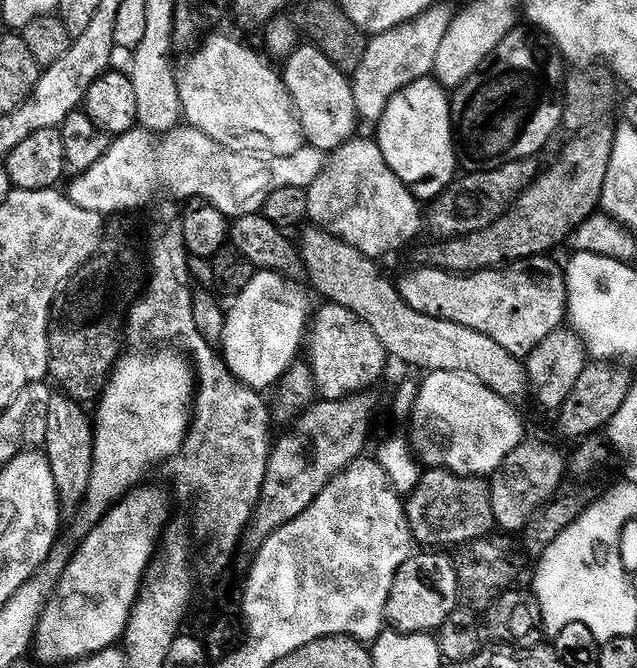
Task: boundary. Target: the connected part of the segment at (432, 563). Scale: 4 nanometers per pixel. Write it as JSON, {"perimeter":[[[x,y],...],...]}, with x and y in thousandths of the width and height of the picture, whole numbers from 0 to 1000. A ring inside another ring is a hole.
{"perimeter":[[[669,823],[648,828],[620,861],[606,895],[604,930],[633,949],[684,946],[721,909],[722,873],[714,840],[702,828]]]}

